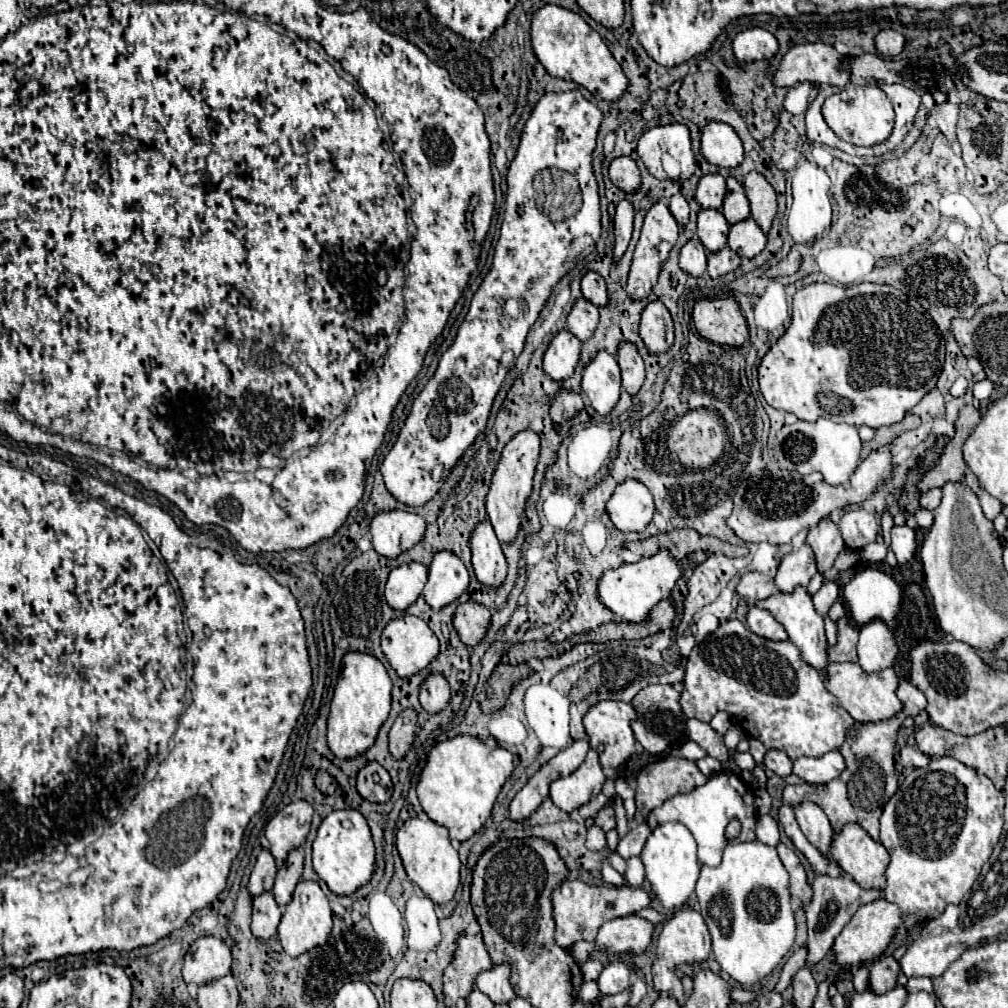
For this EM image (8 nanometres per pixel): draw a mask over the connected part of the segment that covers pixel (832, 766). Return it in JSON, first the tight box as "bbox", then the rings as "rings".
{"bbox":[793,752,845,784],"rings":[[[829,752],[821,758],[797,758],[793,762],[793,774],[811,784],[825,784],[837,778],[845,770],[845,758],[839,752]]]}

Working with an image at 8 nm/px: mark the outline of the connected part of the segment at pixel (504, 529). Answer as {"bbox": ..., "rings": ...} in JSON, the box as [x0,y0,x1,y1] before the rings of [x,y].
{"bbox":[487,430,541,544],"rings":[[[523,430],[517,436],[513,436],[511,442],[501,452],[501,460],[497,464],[497,470],[493,474],[491,488],[487,494],[487,516],[499,542],[503,544],[511,544],[525,522],[525,510],[527,510],[525,502],[533,490],[533,474],[539,462],[539,450],[541,450],[539,434],[533,430]]]}

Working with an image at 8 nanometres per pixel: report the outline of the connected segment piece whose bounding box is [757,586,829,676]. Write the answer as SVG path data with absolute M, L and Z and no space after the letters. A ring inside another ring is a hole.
M797 586L797 590L793 590L793 594L775 594L775 596L769 596L767 600L761 600L757 602L759 608L767 610L773 614L773 618L785 628L785 632L789 634L789 640L799 648L801 652L801 658L813 666L819 674L827 676L827 638L825 638L825 624L823 624L823 618L817 614L815 606L813 606L813 600L811 596L807 594L807 590L803 586Z

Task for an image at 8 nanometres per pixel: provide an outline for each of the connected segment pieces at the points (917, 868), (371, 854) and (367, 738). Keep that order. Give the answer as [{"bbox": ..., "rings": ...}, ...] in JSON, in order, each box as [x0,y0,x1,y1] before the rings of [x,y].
[{"bbox":[881,758,1003,934],"rings":[[[933,758],[927,766],[905,776],[881,814],[881,844],[891,856],[885,870],[887,888],[883,894],[887,902],[899,906],[907,934],[915,930],[917,924],[937,918],[947,904],[961,902],[961,898],[971,890],[983,864],[989,860],[993,846],[999,842],[1003,828],[1003,806],[1003,792],[999,792],[989,778],[977,774],[973,768],[967,768],[955,758]]]},{"bbox":[313,810,377,896],"rings":[[[335,810],[321,822],[313,842],[313,866],[329,890],[339,896],[349,896],[371,882],[371,876],[377,870],[375,844],[367,820],[357,810]]]},{"bbox":[327,654,391,758],"rings":[[[345,654],[343,678],[339,678],[335,686],[335,696],[331,700],[331,712],[327,720],[327,744],[337,758],[357,758],[373,746],[379,728],[391,712],[391,688],[391,678],[375,656]]]}]

